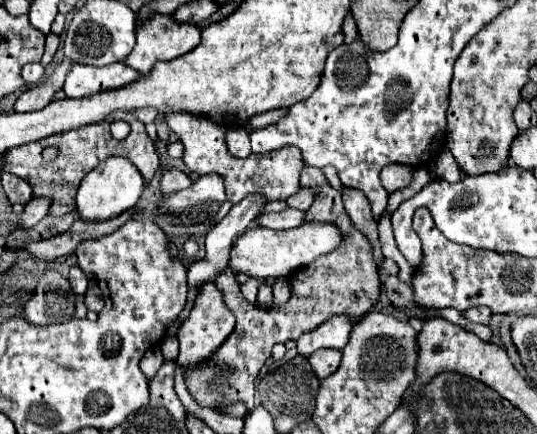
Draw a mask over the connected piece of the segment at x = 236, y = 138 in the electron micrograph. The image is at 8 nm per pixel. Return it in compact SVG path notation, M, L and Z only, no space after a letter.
M245 129L227 131L227 147L235 157L249 157L251 155L249 133Z

